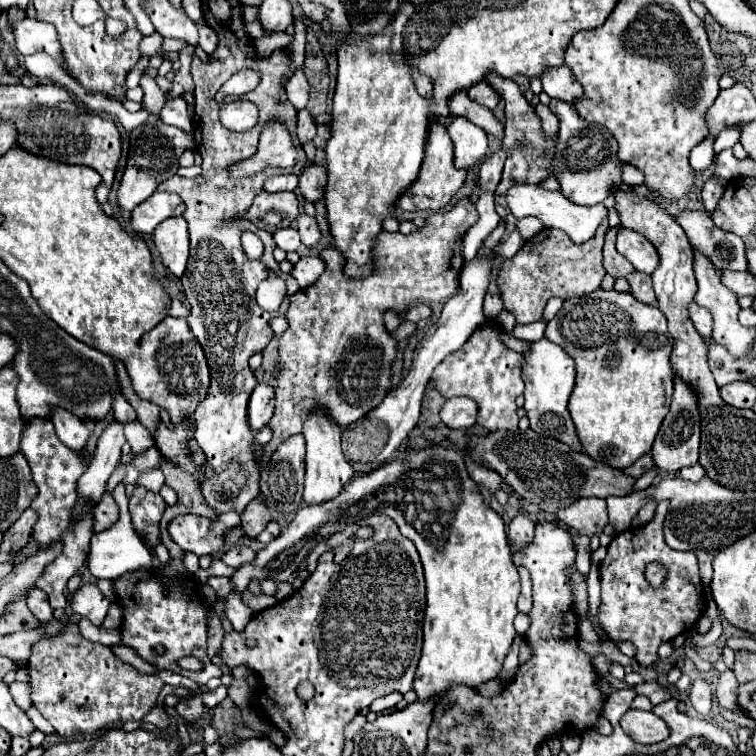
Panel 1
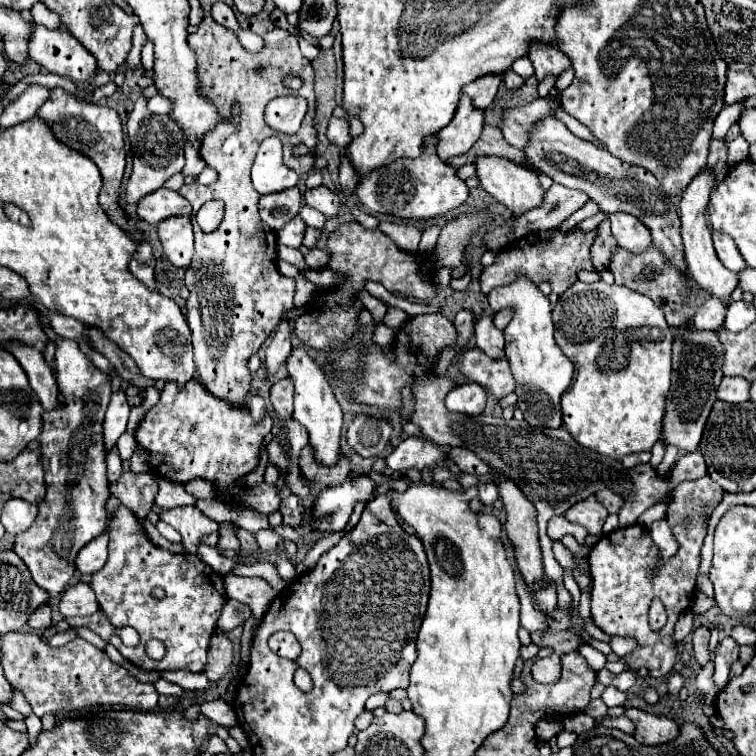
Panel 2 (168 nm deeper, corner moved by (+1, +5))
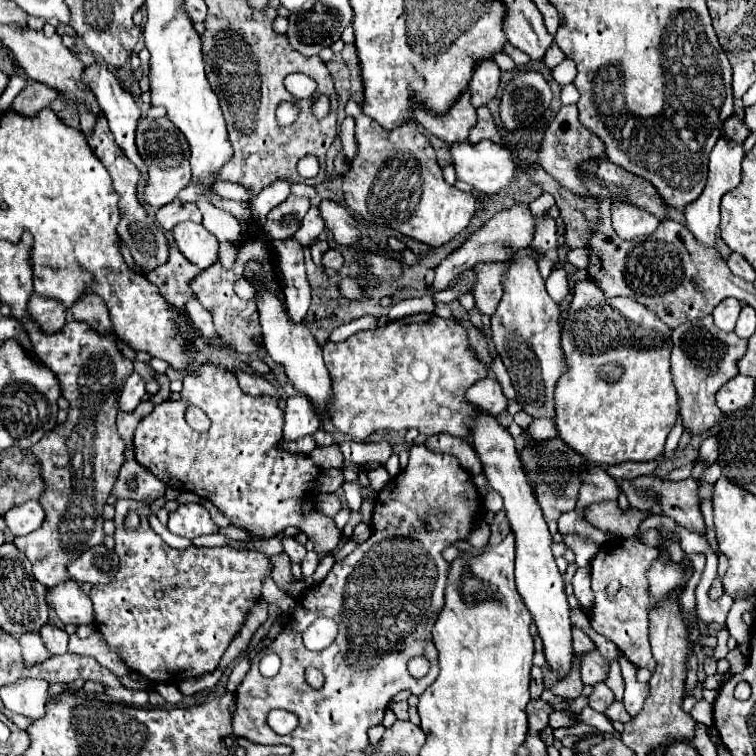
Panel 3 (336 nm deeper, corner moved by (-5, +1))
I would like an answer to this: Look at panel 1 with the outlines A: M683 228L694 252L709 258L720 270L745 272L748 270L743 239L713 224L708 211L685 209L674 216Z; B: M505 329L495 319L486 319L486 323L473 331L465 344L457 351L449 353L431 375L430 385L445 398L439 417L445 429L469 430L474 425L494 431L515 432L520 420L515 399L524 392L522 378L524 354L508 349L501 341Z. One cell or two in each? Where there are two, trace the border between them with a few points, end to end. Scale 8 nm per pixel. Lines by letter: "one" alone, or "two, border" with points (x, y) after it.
A: one
B: two, border (445, 400), (451, 396), (467, 396), (470, 398), (477, 408), (476, 423)

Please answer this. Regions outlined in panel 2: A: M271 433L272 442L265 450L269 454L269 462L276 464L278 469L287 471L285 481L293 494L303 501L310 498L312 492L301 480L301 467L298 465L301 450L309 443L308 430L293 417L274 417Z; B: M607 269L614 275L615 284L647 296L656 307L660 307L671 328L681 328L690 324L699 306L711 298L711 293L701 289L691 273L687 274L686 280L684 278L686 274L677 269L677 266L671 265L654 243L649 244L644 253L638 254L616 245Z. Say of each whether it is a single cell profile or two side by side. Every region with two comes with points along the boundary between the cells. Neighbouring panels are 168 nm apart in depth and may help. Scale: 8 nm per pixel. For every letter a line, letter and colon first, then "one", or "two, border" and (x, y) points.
A: one
B: one

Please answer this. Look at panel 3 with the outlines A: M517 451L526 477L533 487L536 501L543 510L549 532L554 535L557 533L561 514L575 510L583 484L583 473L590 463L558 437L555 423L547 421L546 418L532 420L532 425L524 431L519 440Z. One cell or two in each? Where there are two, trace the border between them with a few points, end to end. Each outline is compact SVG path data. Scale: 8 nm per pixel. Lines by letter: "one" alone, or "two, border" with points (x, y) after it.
A: two, border (524, 431), (532, 439), (538, 441), (557, 436)

